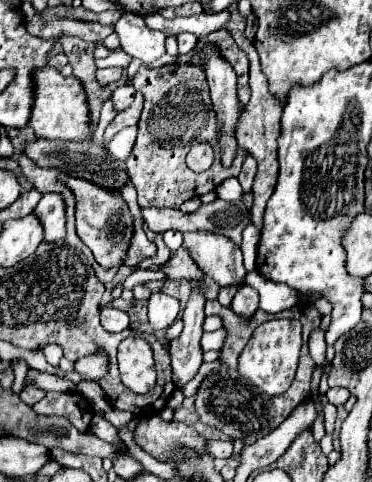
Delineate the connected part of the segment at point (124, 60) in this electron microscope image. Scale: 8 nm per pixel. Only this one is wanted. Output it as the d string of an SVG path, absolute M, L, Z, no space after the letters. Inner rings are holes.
M112 52L108 58L100 58L96 60L96 66L98 68L106 68L106 66L120 66L120 68L126 68L130 64L130 56L126 52Z

